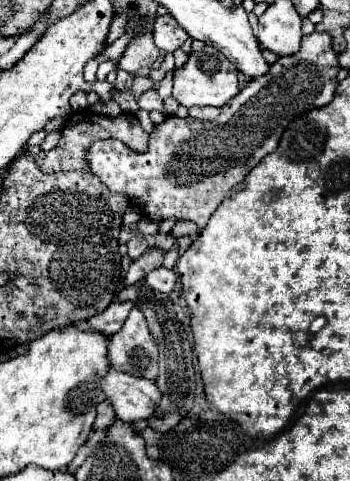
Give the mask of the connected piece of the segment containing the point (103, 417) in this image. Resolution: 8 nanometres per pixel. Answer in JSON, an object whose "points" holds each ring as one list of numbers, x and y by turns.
{"points":[[100,402,98,404,98,416,94,422,94,430,102,430,102,428,110,426,114,420,116,420,116,414,114,414,112,406,108,402]]}

